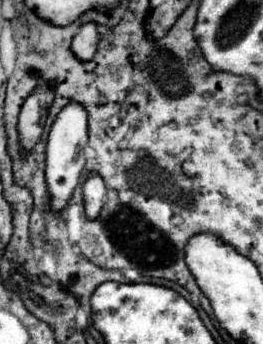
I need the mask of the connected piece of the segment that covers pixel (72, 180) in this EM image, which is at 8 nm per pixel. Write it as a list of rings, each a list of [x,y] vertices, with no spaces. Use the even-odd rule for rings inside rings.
[[[67,103],[67,107],[63,107],[51,127],[49,133],[49,141],[47,141],[47,187],[49,187],[49,195],[51,195],[51,207],[53,209],[63,209],[73,193],[73,189],[77,187],[83,167],[85,167],[85,157],[83,157],[83,147],[87,145],[87,109],[83,107],[83,103]]]

